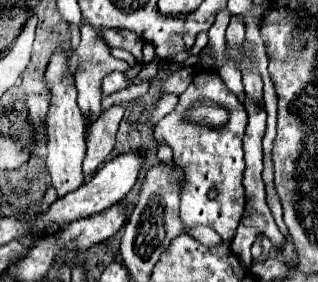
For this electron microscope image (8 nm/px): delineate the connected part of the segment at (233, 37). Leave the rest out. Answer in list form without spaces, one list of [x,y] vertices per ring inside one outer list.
[[[232,16],[230,24],[228,24],[226,42],[230,46],[242,46],[242,42],[244,42],[244,24],[242,24],[242,20],[238,16]]]

